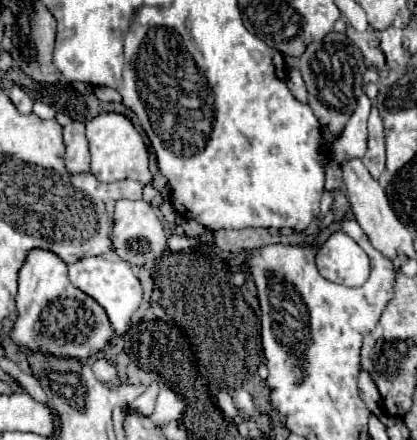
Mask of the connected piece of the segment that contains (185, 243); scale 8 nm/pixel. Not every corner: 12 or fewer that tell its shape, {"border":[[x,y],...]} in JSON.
{"border":[[173,235],[168,240],[172,252],[190,249],[190,238]]}

